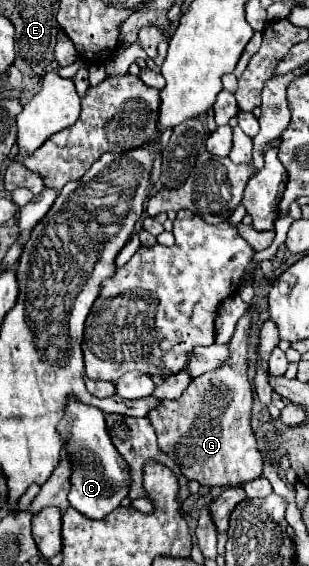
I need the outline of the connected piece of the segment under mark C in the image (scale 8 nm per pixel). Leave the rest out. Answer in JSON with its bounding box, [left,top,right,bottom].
[57,398,131,518]

